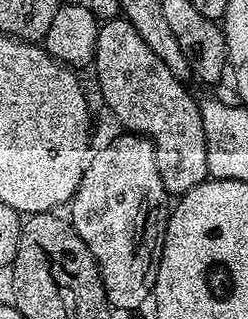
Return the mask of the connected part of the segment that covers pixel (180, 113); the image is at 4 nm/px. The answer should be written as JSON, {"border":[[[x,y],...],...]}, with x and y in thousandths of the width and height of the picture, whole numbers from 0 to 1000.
{"border":[[[496,53],[427,60],[391,88],[391,138],[367,201],[391,219],[391,273],[440,332],[440,348],[492,386],[508,414],[581,423],[617,445],[625,467],[625,517],[641,517],[641,555],[657,555],[657,580],[685,614],[750,611],[786,580],[827,571],[843,549],[835,511],[835,461],[823,448],[819,379],[806,367],[798,313],[778,313],[766,276],[722,257],[706,229],[673,216],[673,204],[560,116],[548,91]]]}

